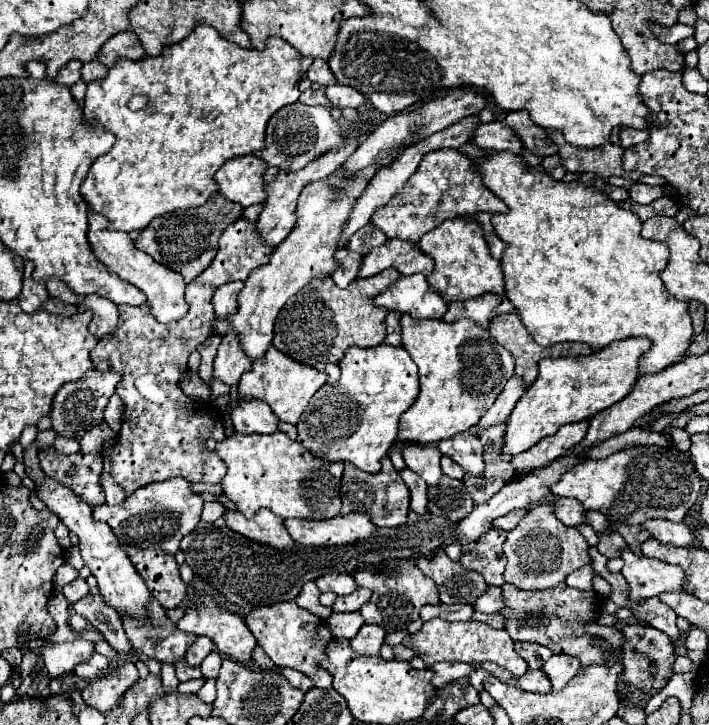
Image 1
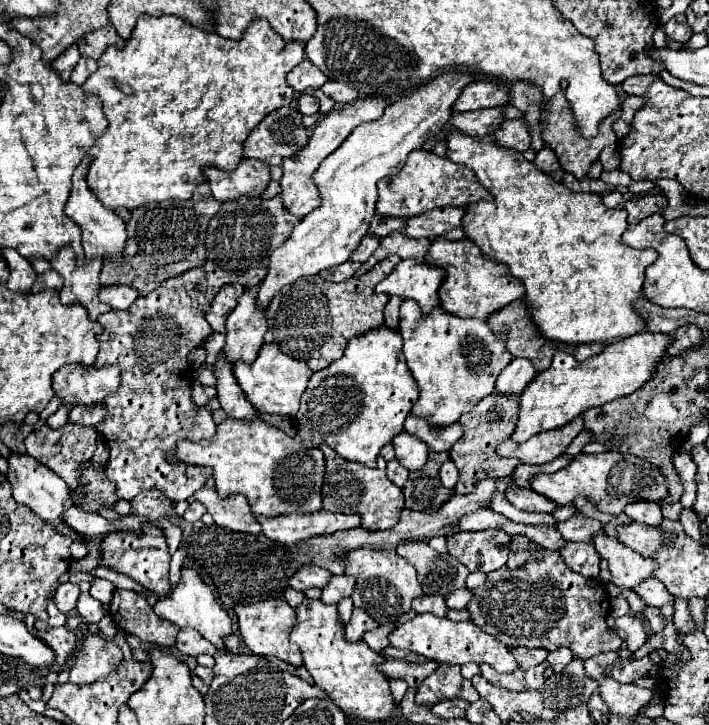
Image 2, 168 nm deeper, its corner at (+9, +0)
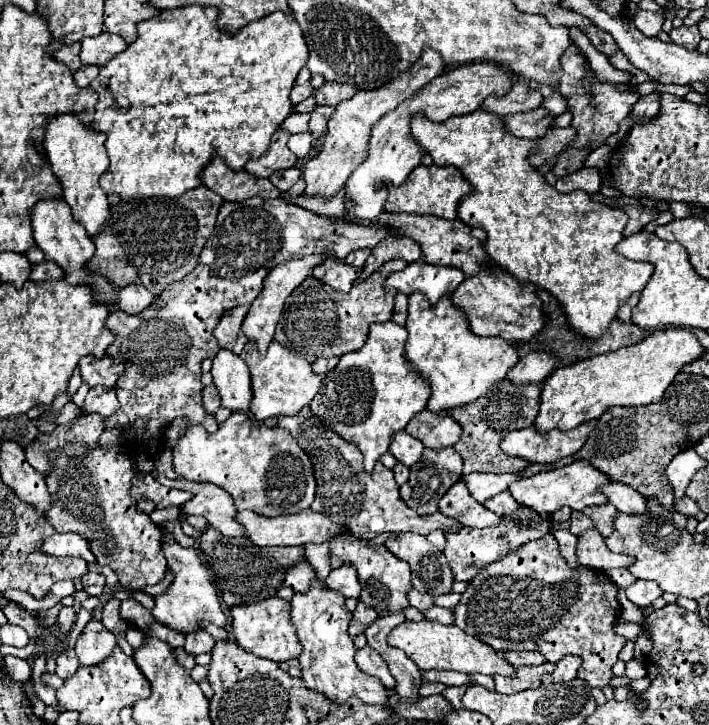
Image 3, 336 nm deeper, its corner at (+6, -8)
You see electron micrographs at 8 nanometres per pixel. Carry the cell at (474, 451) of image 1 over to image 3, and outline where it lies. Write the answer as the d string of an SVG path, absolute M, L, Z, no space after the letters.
M429 410L415 414L405 430L429 448L453 446L461 436L461 426L449 414L429 414Z

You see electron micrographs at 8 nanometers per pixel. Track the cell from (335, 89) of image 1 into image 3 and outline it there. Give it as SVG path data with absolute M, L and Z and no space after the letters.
M325 82L321 90L315 92L315 100L319 106L337 106L341 100L347 100L355 94L353 86L345 86L341 82Z

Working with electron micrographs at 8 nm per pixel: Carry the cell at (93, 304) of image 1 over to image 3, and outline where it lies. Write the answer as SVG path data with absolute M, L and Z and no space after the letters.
M45 198L41 202L37 202L37 206L33 206L31 210L31 222L33 222L33 238L37 242L37 246L45 252L45 258L55 260L63 270L65 270L65 280L73 282L73 284L87 284L93 290L95 300L99 302L115 302L115 288L101 276L95 272L89 272L85 268L85 262L93 256L95 252L95 244L93 240L87 236L87 230L73 220L71 216L71 208L63 198Z

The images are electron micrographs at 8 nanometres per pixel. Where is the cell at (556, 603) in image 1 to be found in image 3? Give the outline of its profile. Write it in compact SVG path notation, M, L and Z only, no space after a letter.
M547 534L545 538L525 542L525 546L519 546L505 558L485 566L477 578L469 580L467 590L461 594L459 604L453 608L453 616L455 626L489 644L497 652L537 650L545 656L547 662L559 662L569 654L581 656L583 664L577 676L593 688L605 688L613 676L611 666L617 662L617 654L627 642L613 630L613 624L621 610L617 594L619 586L611 582L603 570L569 568L559 552L557 540L553 534Z

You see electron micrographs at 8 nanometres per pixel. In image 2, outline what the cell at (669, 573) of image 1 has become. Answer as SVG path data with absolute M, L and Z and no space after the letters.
M606 534L594 536L594 546L598 554L608 560L612 578L610 582L622 588L634 588L646 578L652 578L652 572L658 568L658 562L638 556L634 550L622 546L622 542L608 538Z

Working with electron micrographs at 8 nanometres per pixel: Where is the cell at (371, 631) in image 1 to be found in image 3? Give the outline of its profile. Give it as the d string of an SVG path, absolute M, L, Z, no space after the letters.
M361 600L357 602L357 608L353 612L353 620L351 620L351 626L349 626L349 634L351 638L355 638L357 634L363 634L367 624L371 624L373 620L377 618L377 612L375 610L369 610L369 606L365 606Z

